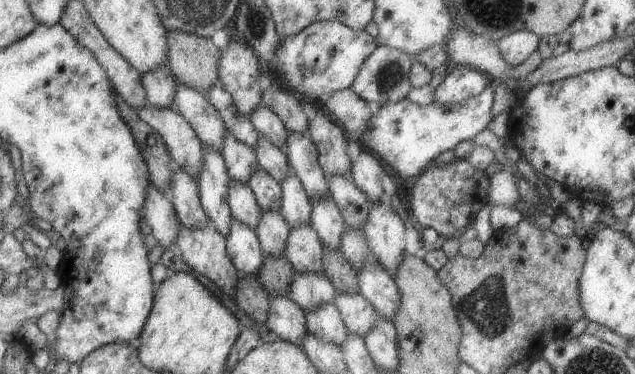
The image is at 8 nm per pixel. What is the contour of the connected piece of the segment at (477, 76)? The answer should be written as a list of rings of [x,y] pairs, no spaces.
[[[468,66],[454,69],[444,77],[444,80],[435,88],[435,102],[440,104],[456,104],[470,96],[478,95],[490,80],[485,72]]]

